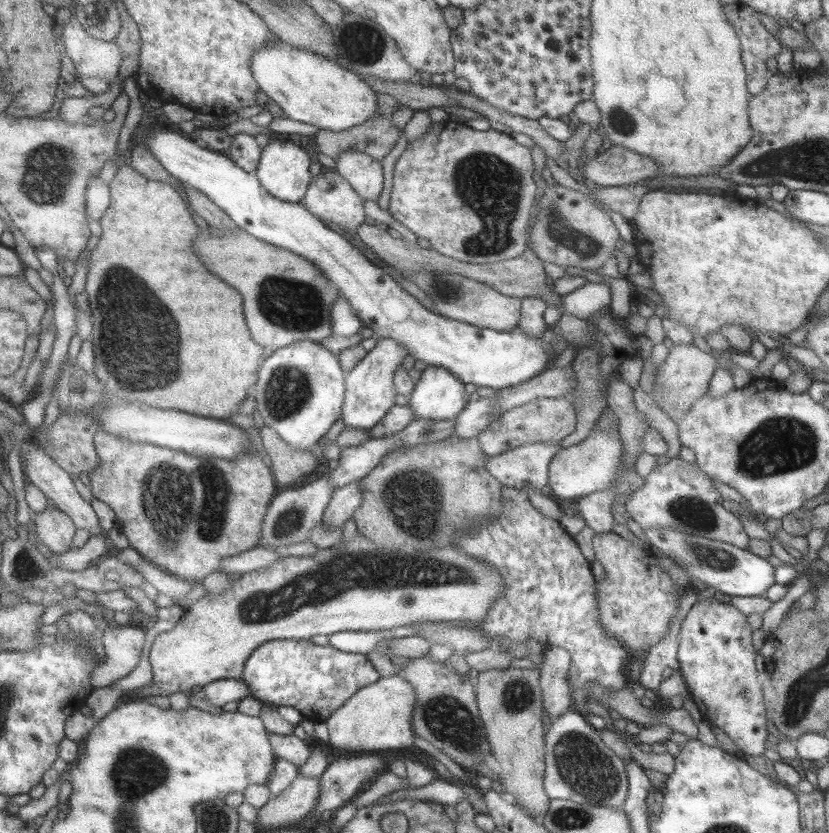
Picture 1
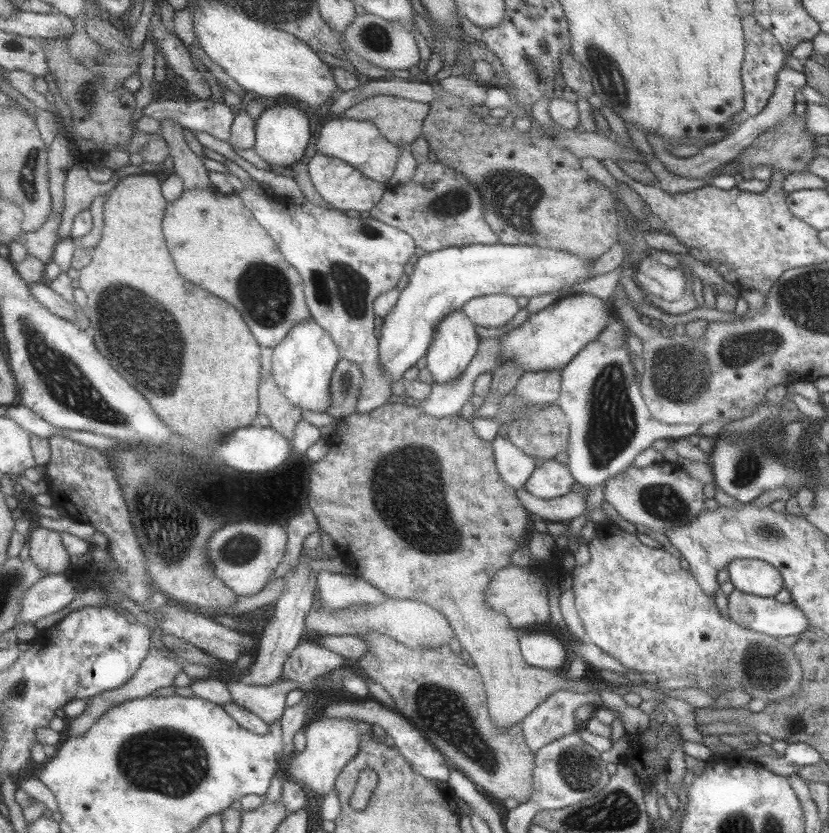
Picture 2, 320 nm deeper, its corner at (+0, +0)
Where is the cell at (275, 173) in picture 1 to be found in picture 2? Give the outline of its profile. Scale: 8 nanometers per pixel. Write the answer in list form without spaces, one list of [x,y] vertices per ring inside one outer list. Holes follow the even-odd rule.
[[[275,102],[267,106],[254,120],[254,146],[253,150],[268,165],[289,166],[299,160],[304,160],[303,150],[307,140],[311,138],[309,132],[309,119],[305,116],[303,106],[289,104],[289,102]]]

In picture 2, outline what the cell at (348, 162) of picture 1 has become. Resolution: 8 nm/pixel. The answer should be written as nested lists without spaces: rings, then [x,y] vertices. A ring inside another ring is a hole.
[[[339,115],[326,118],[321,125],[316,143],[317,152],[338,158],[356,168],[363,176],[380,183],[385,183],[391,178],[402,148],[408,148],[408,146],[390,143],[381,136],[374,124],[357,119],[342,119]]]

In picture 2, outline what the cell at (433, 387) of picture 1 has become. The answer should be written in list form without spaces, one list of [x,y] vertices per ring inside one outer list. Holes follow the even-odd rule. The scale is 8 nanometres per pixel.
[[[460,309],[449,312],[434,329],[431,342],[425,351],[426,368],[435,384],[449,384],[458,379],[467,368],[478,347],[480,338],[475,334],[475,326]]]

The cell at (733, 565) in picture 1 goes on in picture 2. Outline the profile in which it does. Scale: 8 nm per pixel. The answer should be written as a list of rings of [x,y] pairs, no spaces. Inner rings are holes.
[[[735,559],[726,567],[729,582],[737,591],[765,598],[783,589],[779,571],[762,560]]]

